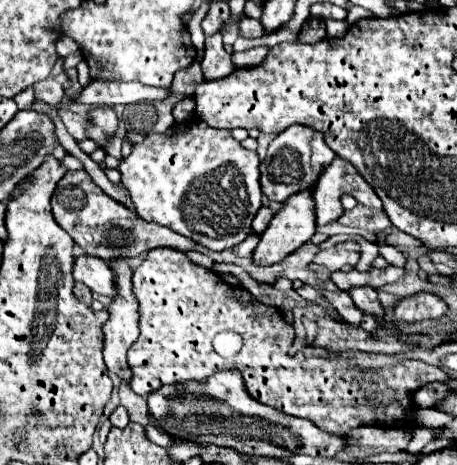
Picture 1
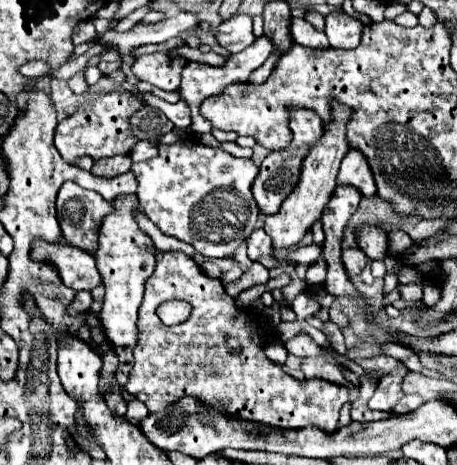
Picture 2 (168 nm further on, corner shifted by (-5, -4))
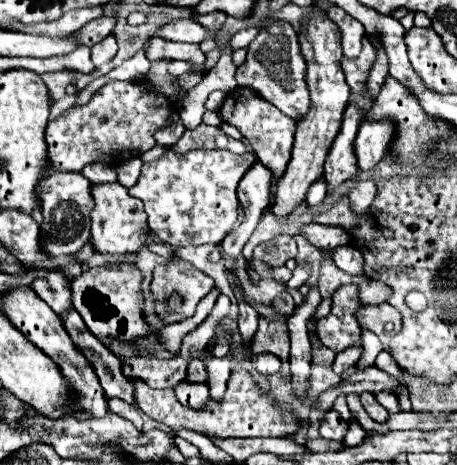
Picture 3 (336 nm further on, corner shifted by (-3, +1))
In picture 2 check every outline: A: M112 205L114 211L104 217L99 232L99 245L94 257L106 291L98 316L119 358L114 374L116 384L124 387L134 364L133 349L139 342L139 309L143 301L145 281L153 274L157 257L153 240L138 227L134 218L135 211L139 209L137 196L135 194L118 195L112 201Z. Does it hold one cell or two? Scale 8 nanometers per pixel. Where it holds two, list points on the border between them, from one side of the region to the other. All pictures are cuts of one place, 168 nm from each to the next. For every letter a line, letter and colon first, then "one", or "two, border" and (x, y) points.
A: one

